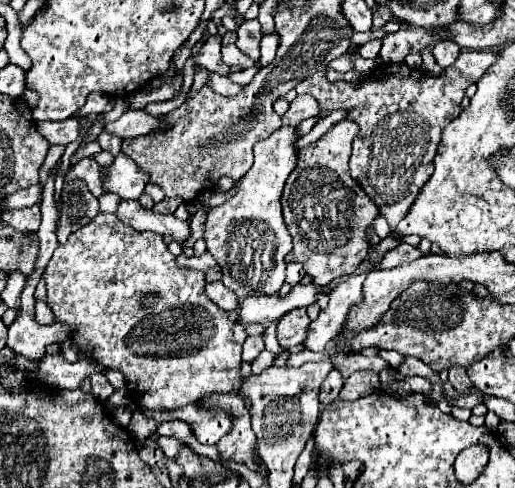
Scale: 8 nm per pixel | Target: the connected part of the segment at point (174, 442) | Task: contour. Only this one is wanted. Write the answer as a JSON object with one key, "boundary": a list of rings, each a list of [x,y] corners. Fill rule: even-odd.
{"boundary":[[[159,436],[157,438],[157,442],[159,444],[159,448],[164,454],[166,454],[166,456],[168,456],[168,458],[176,458],[176,454],[178,454],[178,448],[182,446],[177,439],[167,436]]]}

